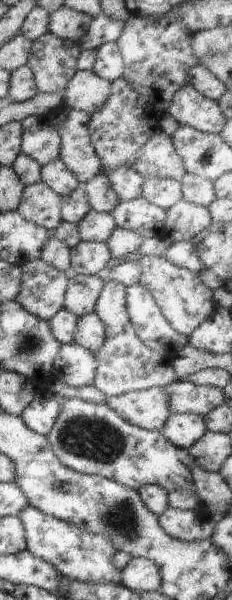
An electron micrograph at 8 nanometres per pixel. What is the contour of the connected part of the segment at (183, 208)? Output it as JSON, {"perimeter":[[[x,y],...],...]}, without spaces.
{"perimeter":[[[181,200],[166,210],[167,237],[173,241],[191,241],[212,224],[209,208]]]}

